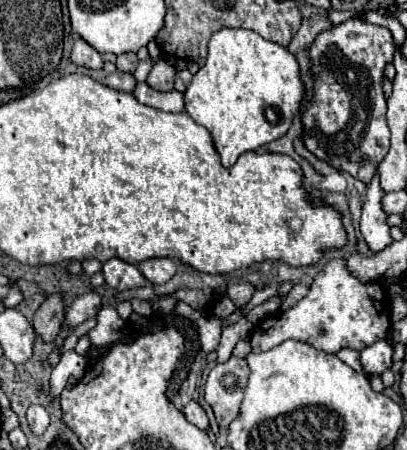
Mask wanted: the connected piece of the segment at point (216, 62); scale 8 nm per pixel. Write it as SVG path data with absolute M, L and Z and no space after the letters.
M221 29L213 33L209 41L207 61L193 75L193 81L183 93L183 97L185 97L185 111L193 117L195 123L203 125L211 133L213 145L221 157L223 167L231 167L241 153L255 151L257 147L263 147L287 133L293 115L299 109L299 101L303 97L303 85L299 81L299 65L285 47L263 39L255 31Z

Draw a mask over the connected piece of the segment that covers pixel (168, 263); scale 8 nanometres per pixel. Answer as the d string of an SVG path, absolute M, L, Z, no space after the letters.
M147 259L147 261L141 261L137 267L151 285L167 283L177 271L177 265L173 259Z

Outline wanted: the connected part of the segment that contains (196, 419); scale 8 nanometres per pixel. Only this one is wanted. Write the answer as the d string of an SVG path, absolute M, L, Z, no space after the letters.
M189 401L185 407L183 407L183 415L189 423L193 423L195 427L199 429L207 429L209 427L209 419L205 415L205 411L201 409L201 405L197 401Z

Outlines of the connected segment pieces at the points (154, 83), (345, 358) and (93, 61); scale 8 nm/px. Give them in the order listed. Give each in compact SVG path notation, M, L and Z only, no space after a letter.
M155 61L149 77L147 77L147 83L149 87L153 87L155 91L171 91L173 89L173 81L175 81L175 73L177 73L177 67L173 63L167 63L167 61Z
M341 349L339 353L337 353L337 357L343 361L343 363L347 363L349 367L353 367L355 371L363 371L363 367L361 367L361 363L359 363L359 351L351 351L351 349Z
M77 39L71 51L71 61L75 65L85 65L89 69L101 69L103 67L103 59L99 55L97 49L93 49L85 39Z

